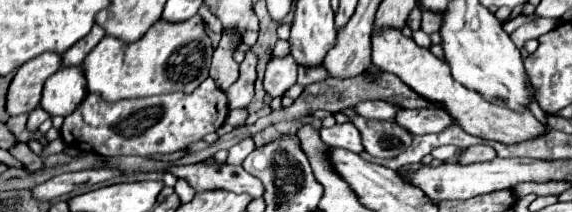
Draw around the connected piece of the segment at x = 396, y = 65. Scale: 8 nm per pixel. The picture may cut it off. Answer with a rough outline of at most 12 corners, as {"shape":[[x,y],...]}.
{"shape":[[397,29],[373,35],[373,63],[447,109],[469,135],[513,143],[545,127],[467,91],[445,61]]}

